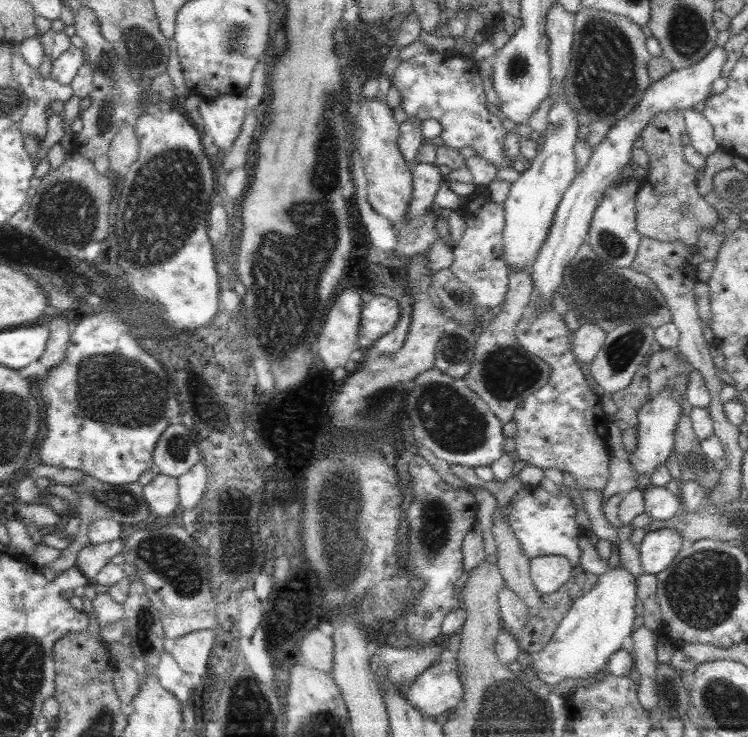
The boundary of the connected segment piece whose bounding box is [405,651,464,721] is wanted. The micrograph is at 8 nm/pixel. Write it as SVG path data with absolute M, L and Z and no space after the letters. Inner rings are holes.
M444 651L441 660L422 672L407 688L406 701L422 714L442 721L464 695L457 670L451 652Z

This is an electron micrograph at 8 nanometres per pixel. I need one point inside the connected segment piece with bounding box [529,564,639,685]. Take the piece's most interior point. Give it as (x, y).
(597, 625)

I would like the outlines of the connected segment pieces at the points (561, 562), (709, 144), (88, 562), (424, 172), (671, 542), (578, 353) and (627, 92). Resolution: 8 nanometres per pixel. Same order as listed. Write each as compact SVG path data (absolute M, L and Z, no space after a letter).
M544 555L530 559L532 582L546 596L554 594L569 580L573 568L566 557Z
M684 109L682 114L685 120L685 132L689 144L706 159L719 149L713 136L712 125L704 118L700 109Z
M121 538L102 544L90 544L78 552L76 567L88 580L95 580L95 574L108 564L112 556L119 554L123 546L124 541Z
M418 163L414 166L411 176L413 177L413 192L407 217L410 221L424 215L428 208L434 207L434 197L445 179L438 165L428 163Z
M676 528L648 531L638 545L644 573L657 575L668 568L684 542L682 532L678 532Z
M581 322L580 327L574 331L573 351L575 357L584 362L586 366L592 364L596 353L600 350L607 333L594 323Z
M586 6L574 15L574 24L572 60L564 78L566 101L591 120L612 125L635 107L653 82L647 69L653 56L646 47L646 35L624 16Z

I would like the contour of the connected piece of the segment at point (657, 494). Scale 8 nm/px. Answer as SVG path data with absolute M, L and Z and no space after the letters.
M650 484L643 492L645 512L655 520L671 519L683 510L680 496L676 496L664 486Z

